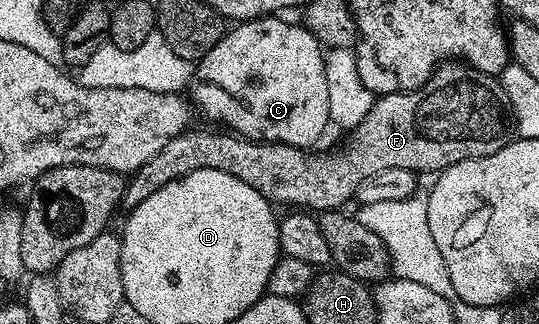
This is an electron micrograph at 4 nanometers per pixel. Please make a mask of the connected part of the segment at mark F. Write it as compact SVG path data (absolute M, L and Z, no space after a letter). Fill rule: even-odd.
M449 60L446 62L441 62L439 66L437 66L436 70L434 73L430 76L430 80L426 80L426 84L422 84L419 86L418 89L416 90L407 90L405 94L381 94L379 97L373 101L372 107L370 108L370 112L366 112L366 116L364 119L357 124L355 128L350 131L350 133L347 135L348 138L348 143L345 144L344 147L341 148L340 151L337 152L337 154L312 154L316 152L309 152L307 149L298 147L298 146L287 146L286 144L282 144L281 142L254 142L252 141L251 138L242 138L239 137L231 132L221 132L219 129L216 130L196 130L197 128L189 128L184 131L183 134L179 134L178 136L174 136L168 143L165 144L164 147L160 149L158 152L154 152L154 156L150 156L150 160L146 160L146 164L142 164L142 168L138 168L133 172L133 174L127 179L125 188L124 188L124 194L122 197L120 197L120 206L125 209L125 211L130 212L134 208L138 208L138 204L142 204L142 200L146 200L146 196L154 196L154 192L158 192L158 188L166 188L166 184L170 184L170 180L174 180L175 178L181 178L182 176L186 176L190 172L202 172L203 170L213 170L214 172L226 172L230 176L234 176L238 180L242 180L242 184L250 184L250 188L254 188L254 192L258 192L260 195L262 195L266 201L273 203L273 204L279 204L281 202L282 205L288 206L284 208L303 208L305 211L308 212L323 212L325 210L340 210L341 208L347 207L344 206L347 204L349 201L350 203L355 199L356 196L356 189L358 188L358 184L362 184L362 180L370 180L370 176L374 176L378 172L386 172L386 168L406 168L407 170L414 170L417 172L423 172L423 170L432 170L431 172L439 172L447 168L447 166L453 166L454 164L458 164L462 160L470 160L471 158L481 158L482 156L490 156L494 152L498 152L498 148L502 148L505 146L505 144L510 141L510 107L508 104L507 98L504 96L504 88L503 86L500 85L500 80L499 77L493 76L491 74L483 74L482 71L480 70L475 70L474 67L469 66L467 62L463 60Z

